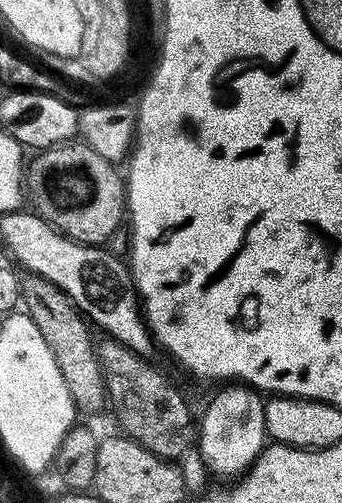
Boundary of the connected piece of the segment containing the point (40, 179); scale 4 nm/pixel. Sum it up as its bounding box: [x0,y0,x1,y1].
[26,141,126,244]

